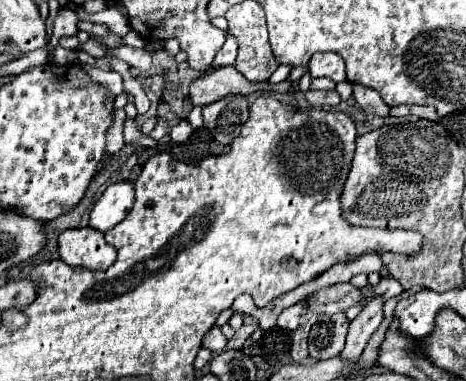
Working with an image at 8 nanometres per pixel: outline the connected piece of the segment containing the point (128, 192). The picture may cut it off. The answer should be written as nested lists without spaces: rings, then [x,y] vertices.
[[[130,180],[110,184],[90,212],[90,226],[100,232],[116,226],[128,216],[132,204],[134,204],[134,184]]]

